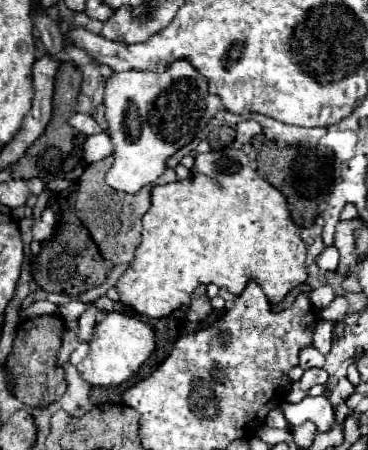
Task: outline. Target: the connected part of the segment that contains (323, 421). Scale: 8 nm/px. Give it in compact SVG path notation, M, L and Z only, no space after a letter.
M305 396L297 404L291 402L281 402L281 404L283 404L281 412L291 428L301 426L305 420L311 420L315 422L319 432L325 432L335 422L335 414L327 396Z

